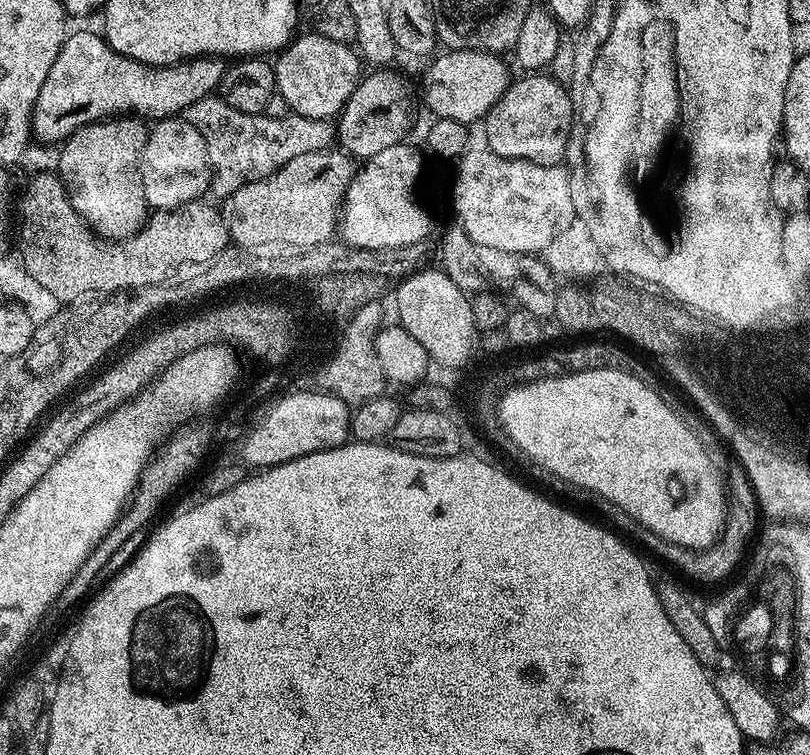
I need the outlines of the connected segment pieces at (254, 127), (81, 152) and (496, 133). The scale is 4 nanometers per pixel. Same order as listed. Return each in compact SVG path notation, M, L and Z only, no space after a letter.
M216 94L194 102L194 106L186 106L182 118L190 122L190 126L194 126L198 134L202 134L202 142L206 142L206 154L212 167L210 192L211 195L220 196L219 198L226 198L234 194L234 190L274 174L279 168L286 166L290 158L298 158L298 154L331 149L338 140L338 128L332 120L295 114L282 118L246 114L242 110L234 110L234 106L230 106Z
M136 118L97 120L59 145L58 175L77 215L105 240L125 240L141 228L150 209L140 181L140 155L149 129Z
M524 74L521 80L513 79L508 88L494 102L487 116L482 121L484 127L483 143L494 154L502 158L529 160L538 166L563 165L568 154L568 143L572 137L572 93L565 85L553 80L548 74Z

